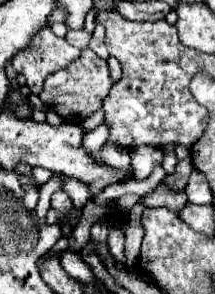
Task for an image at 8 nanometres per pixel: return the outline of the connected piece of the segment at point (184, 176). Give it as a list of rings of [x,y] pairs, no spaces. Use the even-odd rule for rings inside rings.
[[[184,159],[184,161],[178,163],[178,169],[172,175],[166,175],[162,179],[162,183],[172,191],[184,191],[186,183],[188,183],[188,177],[190,177],[190,169],[192,169],[192,161]]]

